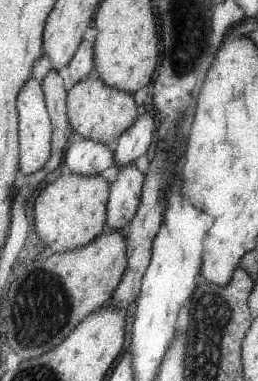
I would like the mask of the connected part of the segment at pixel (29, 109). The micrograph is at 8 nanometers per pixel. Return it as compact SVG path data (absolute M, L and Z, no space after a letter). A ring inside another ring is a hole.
M39 59L36 62L32 79L24 84L17 101L17 108L19 109L20 171L23 176L29 176L40 171L52 158L52 134L55 129L52 125L51 114L48 112L43 89L44 79L52 68L49 59Z

